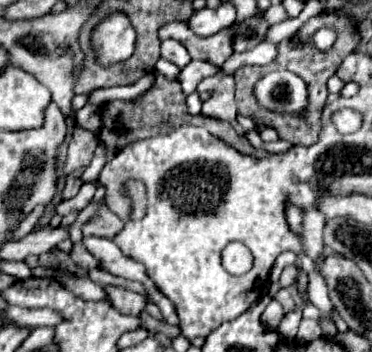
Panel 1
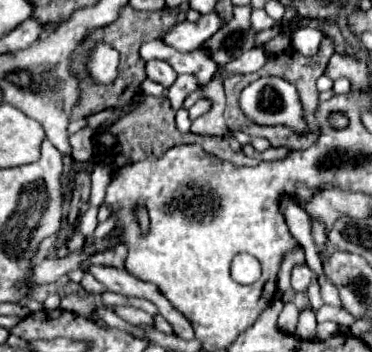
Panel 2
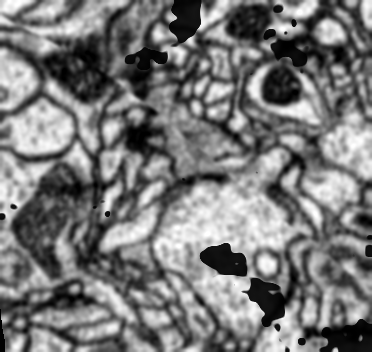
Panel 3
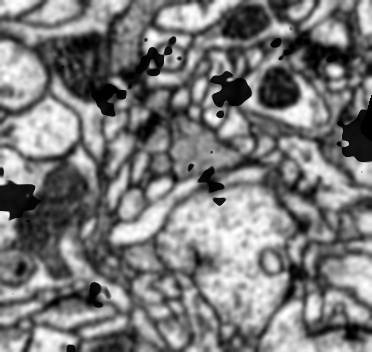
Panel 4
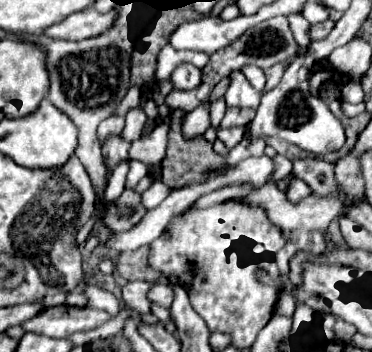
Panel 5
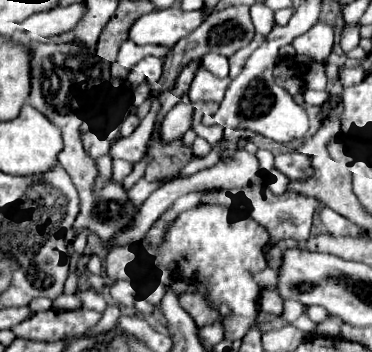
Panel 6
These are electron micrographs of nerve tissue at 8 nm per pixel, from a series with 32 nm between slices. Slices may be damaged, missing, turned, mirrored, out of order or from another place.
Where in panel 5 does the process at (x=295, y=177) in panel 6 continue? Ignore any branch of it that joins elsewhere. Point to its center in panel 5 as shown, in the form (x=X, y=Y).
(x=306, y=224)

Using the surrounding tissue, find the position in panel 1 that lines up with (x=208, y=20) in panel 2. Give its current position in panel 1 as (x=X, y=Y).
(x=228, y=8)

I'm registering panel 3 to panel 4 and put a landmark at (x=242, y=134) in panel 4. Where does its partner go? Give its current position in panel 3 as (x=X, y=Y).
(x=245, y=132)

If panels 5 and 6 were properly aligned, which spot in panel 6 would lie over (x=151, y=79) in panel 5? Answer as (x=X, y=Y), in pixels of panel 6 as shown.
(x=130, y=78)

